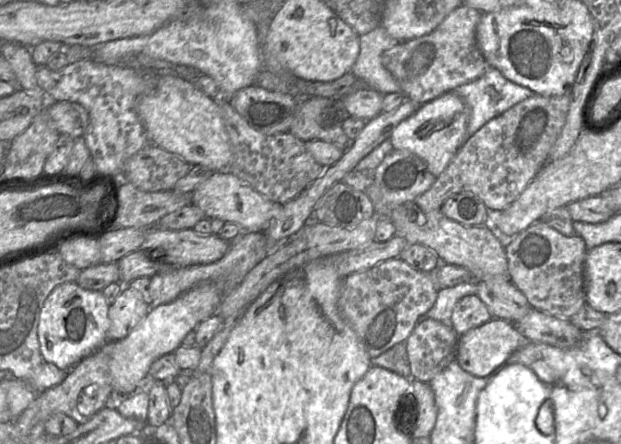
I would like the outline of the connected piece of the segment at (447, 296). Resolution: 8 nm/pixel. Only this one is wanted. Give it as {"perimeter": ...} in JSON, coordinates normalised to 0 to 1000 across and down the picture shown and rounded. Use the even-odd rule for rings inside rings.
{"perimeter":[[[765,633],[744,635],[707,653],[699,687],[675,716],[673,727],[688,718],[700,718],[726,734],[726,709],[733,685],[747,667],[767,664],[767,658],[768,640]]]}

